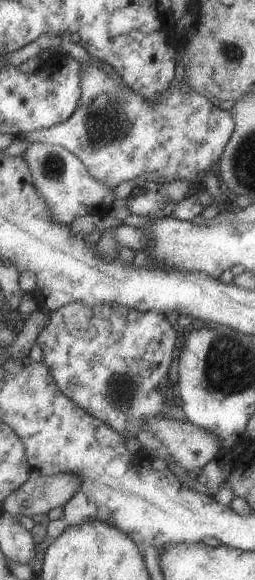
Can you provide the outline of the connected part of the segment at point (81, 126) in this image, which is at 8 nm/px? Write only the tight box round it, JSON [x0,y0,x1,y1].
[16,63,234,187]

